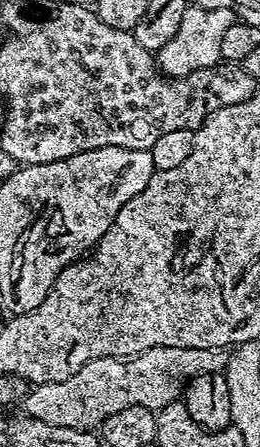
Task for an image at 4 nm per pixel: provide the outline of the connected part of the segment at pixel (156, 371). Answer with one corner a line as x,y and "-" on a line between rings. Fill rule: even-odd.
163,346
152,348
146,352
140,352
137,356
122,358
120,356
108,356
107,358
95,358
83,366
71,378
54,384
39,384
30,391
29,397
23,405
24,415
34,416
43,422
51,422
51,426
71,426
86,430
96,429
104,420
111,418
118,410
127,410
127,406
143,406
160,410
172,400
178,399
185,391
185,385
190,380
201,376
201,368
209,368
209,364
217,364
217,350
212,348
176,348
175,346

